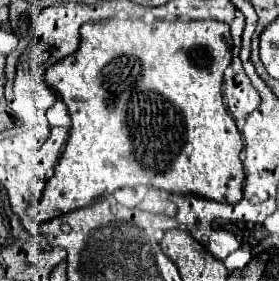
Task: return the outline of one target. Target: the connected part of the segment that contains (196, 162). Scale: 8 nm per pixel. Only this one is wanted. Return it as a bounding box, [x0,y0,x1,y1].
[29,18,245,224]

